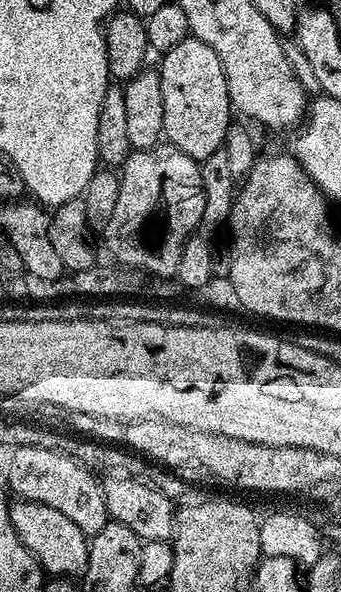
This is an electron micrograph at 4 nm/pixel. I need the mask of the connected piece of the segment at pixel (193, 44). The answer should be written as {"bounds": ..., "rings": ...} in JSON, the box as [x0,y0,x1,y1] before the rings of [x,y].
{"bounds":[157,37,233,161],"rings":[[[188,37],[181,41],[181,45],[173,45],[173,49],[162,52],[161,59],[163,64],[158,64],[157,70],[161,77],[161,101],[165,101],[163,133],[166,142],[181,149],[181,153],[202,161],[209,157],[209,153],[221,150],[224,141],[227,140],[227,130],[233,122],[233,108],[225,81],[225,69],[221,65],[219,55],[213,49],[209,49],[205,41],[194,37]]]}

